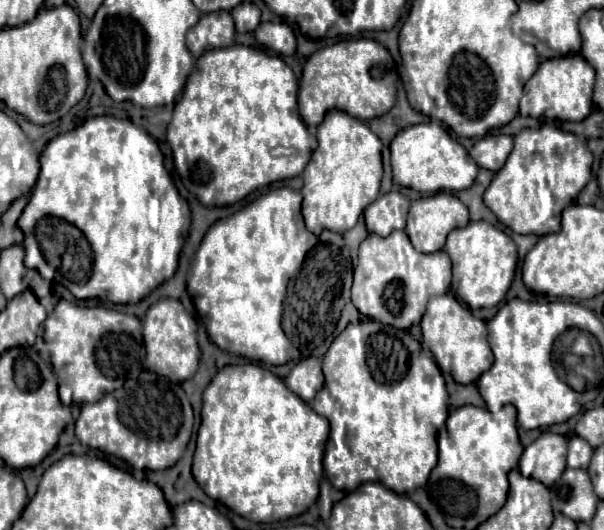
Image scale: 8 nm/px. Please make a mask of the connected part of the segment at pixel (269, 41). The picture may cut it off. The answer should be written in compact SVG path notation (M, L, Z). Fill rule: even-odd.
M260 23L254 31L256 41L278 55L294 55L296 53L296 37L288 23Z

